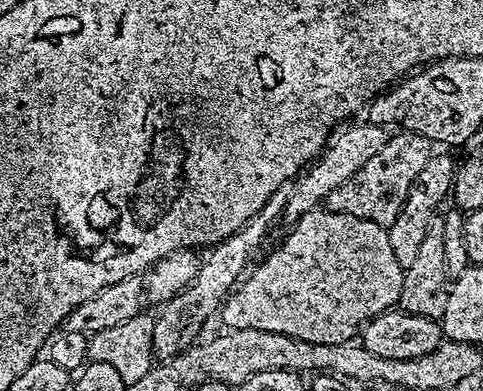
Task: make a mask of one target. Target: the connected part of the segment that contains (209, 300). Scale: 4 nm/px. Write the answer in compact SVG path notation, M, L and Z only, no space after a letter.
M220 254L205 260L199 268L191 286L175 295L165 306L163 304L154 319L151 354L147 365L149 370L161 368L178 356L190 352L191 345L196 343L201 336L199 334L211 310L215 309L221 300L234 289L229 282L229 274L225 274L221 268Z

